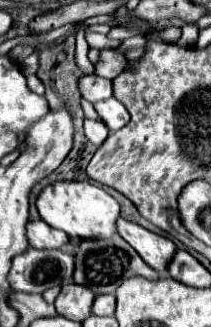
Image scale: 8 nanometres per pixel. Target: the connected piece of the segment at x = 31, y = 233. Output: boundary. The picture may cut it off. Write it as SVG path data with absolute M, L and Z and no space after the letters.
M44 220L28 222L26 236L28 236L30 246L34 248L64 248L70 242L66 232L48 226Z

